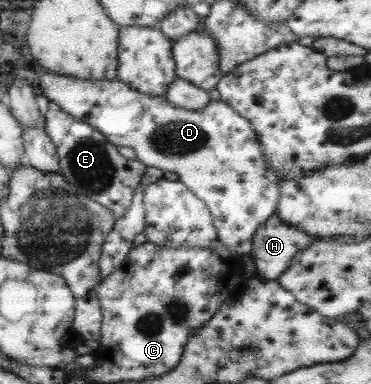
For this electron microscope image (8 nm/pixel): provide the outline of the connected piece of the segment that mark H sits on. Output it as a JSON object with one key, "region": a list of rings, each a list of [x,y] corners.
{"region":[[[274,213],[265,224],[260,224],[252,237],[251,257],[257,276],[264,280],[278,281],[288,270],[298,252],[308,250],[318,237],[293,226]]]}

